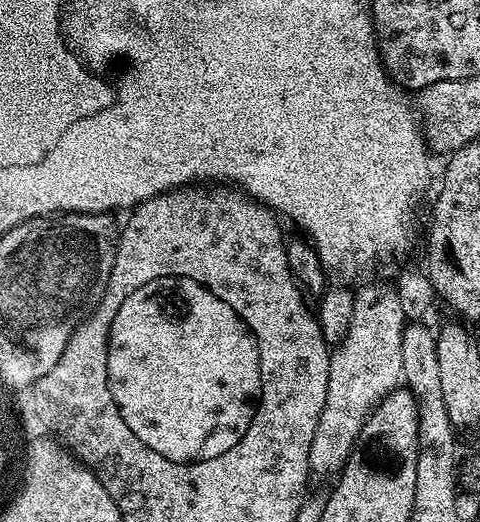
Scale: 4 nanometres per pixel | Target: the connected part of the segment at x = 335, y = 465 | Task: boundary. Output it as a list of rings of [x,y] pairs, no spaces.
[[[366,285],[355,293],[349,331],[331,354],[325,407],[321,407],[321,419],[317,419],[317,431],[313,431],[313,447],[309,447],[309,467],[316,478],[334,478],[338,474],[349,459],[367,416],[385,395],[401,385],[401,339],[405,328],[401,299],[392,286]]]

